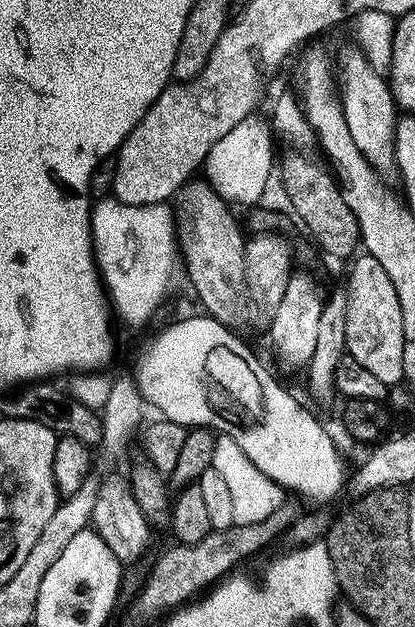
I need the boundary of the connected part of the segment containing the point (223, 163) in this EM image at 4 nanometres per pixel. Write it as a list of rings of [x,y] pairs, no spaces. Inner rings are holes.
[[[255,113],[244,117],[240,125],[235,125],[228,133],[224,133],[224,137],[220,137],[220,141],[216,141],[216,145],[212,145],[206,158],[204,178],[228,204],[260,202],[266,191],[266,182],[270,179],[270,170],[275,170],[274,139],[270,136],[272,127],[260,115]]]

